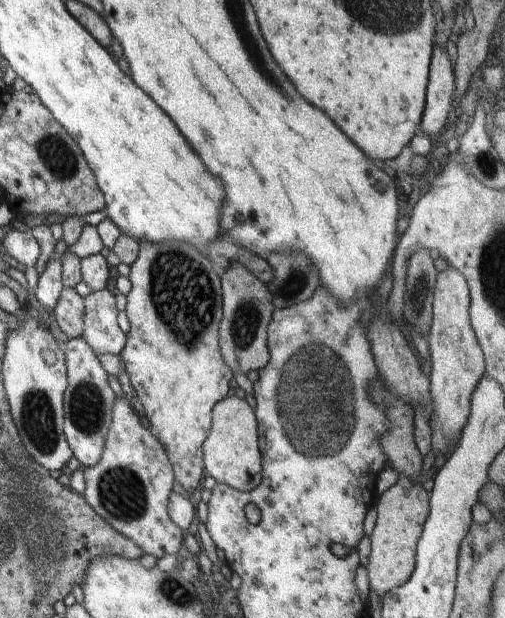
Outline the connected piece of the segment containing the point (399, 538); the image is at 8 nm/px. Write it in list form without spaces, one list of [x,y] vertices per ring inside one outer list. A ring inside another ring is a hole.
[[[399,474],[398,481],[377,497],[377,520],[371,534],[371,554],[367,567],[369,588],[378,595],[402,586],[415,567],[415,550],[429,513],[428,492],[422,481],[412,480],[405,474]]]

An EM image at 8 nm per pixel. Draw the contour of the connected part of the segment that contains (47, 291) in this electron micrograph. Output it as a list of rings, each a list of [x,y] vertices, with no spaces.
[[[62,256],[47,261],[44,272],[39,274],[38,288],[35,292],[35,300],[42,308],[51,314],[58,304],[62,284]]]

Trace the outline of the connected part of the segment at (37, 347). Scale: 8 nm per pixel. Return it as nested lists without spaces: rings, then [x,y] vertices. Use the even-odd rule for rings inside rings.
[[[28,307],[20,309],[19,313],[24,320],[20,318],[18,330],[8,334],[2,363],[3,384],[12,420],[21,444],[40,466],[48,471],[63,470],[73,457],[63,433],[63,396],[68,386],[63,345],[54,339],[48,327],[28,314]],[[44,350],[54,352],[54,364],[48,364],[48,360],[44,358]]]

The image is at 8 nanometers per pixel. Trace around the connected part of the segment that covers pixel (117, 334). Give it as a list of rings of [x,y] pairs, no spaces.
[[[107,289],[92,291],[84,297],[84,304],[82,338],[86,344],[94,354],[121,354],[127,338],[118,326],[114,294]]]

